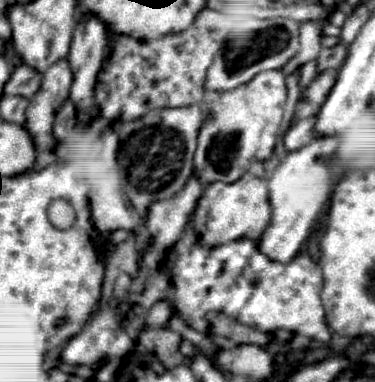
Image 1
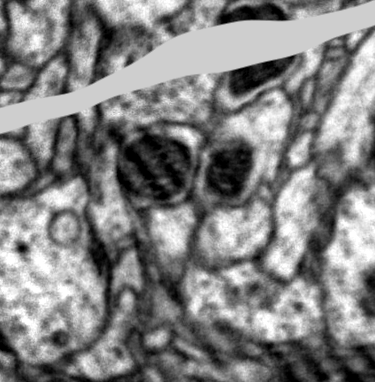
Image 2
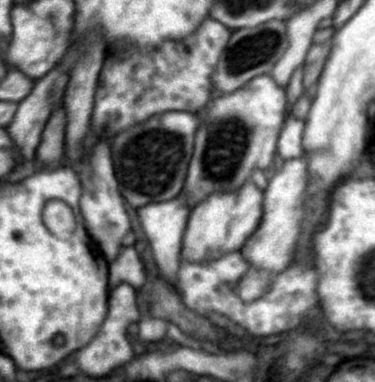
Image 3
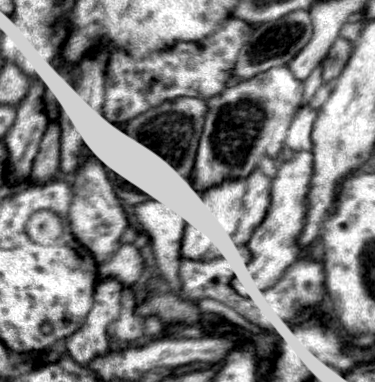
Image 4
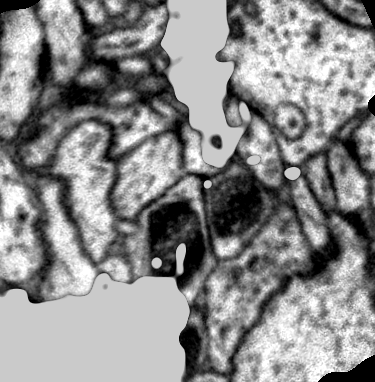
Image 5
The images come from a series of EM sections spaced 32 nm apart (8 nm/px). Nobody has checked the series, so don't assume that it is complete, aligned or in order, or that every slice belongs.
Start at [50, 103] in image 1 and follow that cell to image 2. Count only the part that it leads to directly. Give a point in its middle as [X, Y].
[41, 134]

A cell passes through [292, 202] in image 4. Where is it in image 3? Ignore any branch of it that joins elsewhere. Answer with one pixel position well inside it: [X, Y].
[271, 248]

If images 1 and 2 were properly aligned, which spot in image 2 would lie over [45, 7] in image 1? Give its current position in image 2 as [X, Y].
[44, 3]

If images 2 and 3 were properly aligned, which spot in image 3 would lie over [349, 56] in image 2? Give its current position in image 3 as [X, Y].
[337, 36]

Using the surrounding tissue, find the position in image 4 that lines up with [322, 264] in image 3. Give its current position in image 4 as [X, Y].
[332, 254]

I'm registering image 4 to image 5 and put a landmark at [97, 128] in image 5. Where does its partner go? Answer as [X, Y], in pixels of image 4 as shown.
[236, 289]

